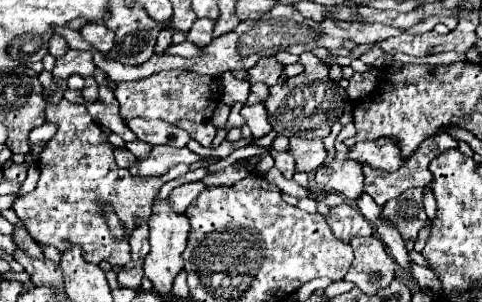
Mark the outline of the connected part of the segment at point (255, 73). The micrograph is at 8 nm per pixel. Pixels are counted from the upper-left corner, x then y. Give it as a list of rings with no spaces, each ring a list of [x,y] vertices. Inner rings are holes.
[[[271,56],[271,58],[261,58],[249,72],[247,72],[247,80],[251,84],[263,82],[267,86],[275,86],[287,80],[287,76],[283,74],[283,66]]]

